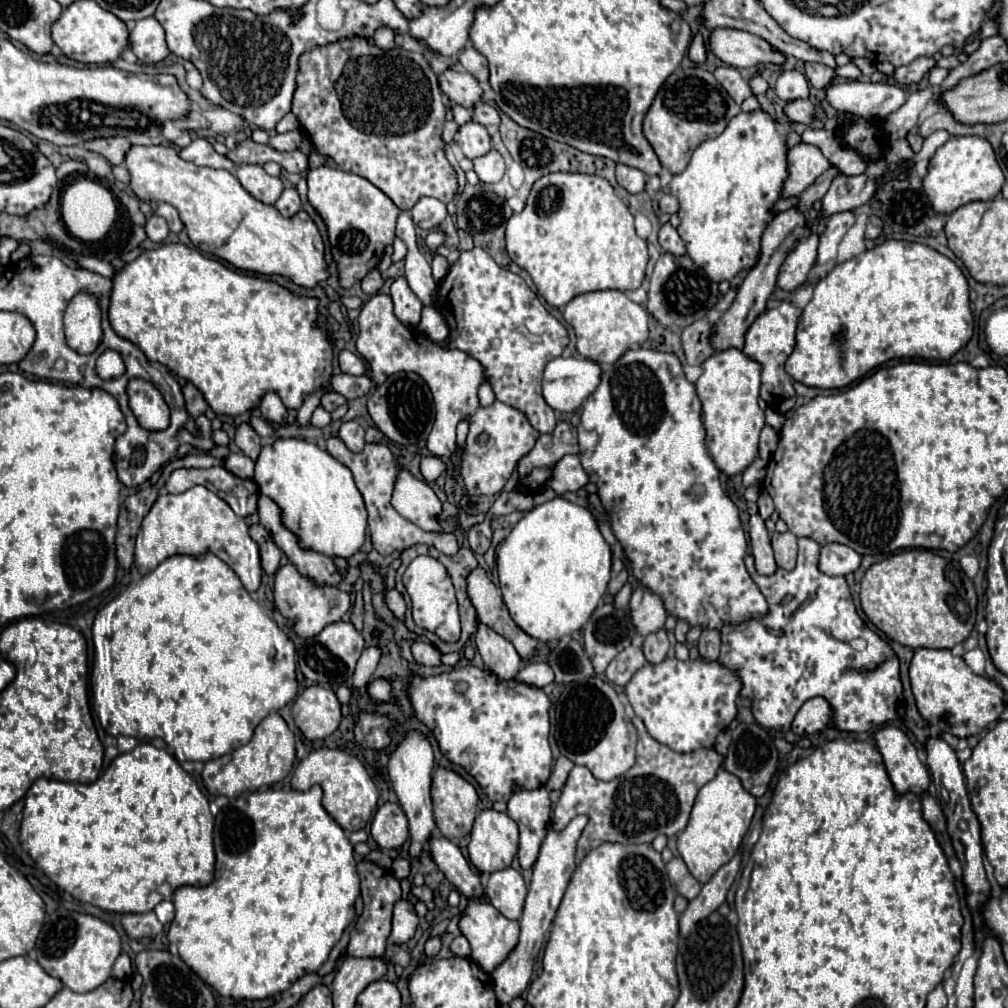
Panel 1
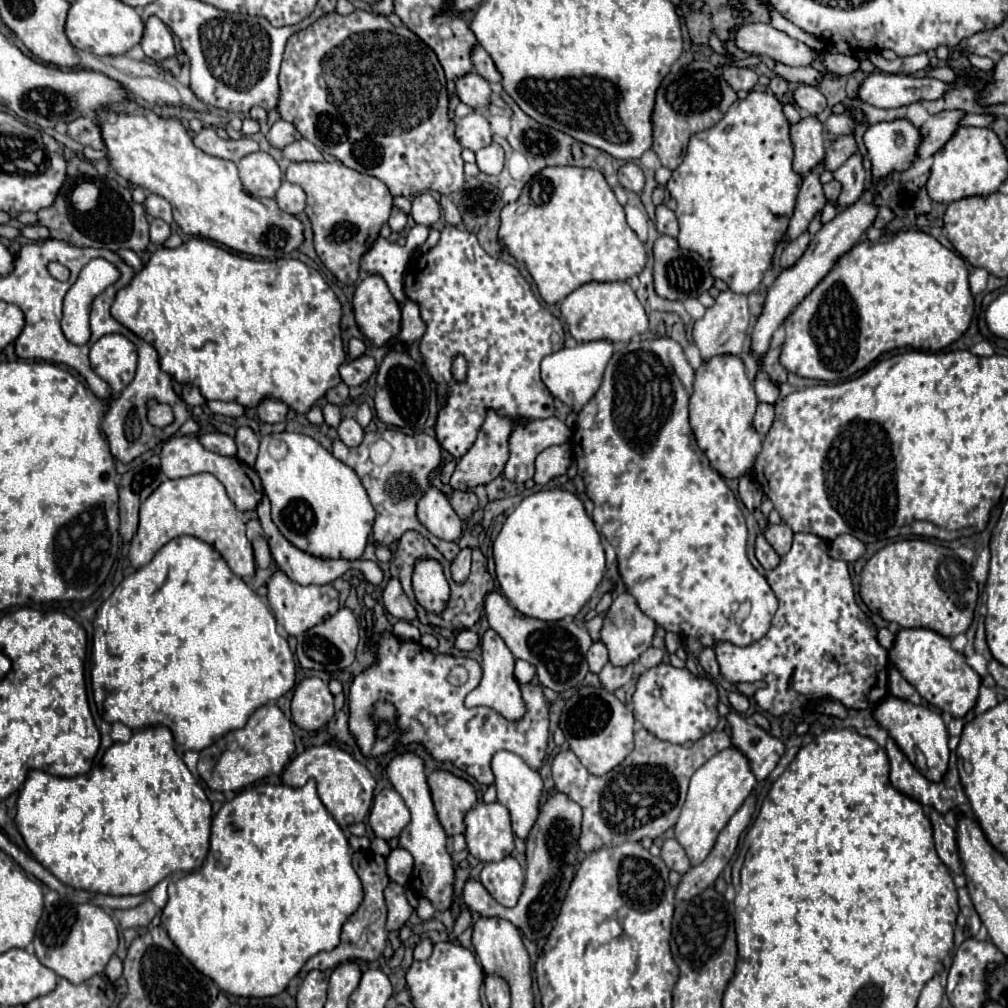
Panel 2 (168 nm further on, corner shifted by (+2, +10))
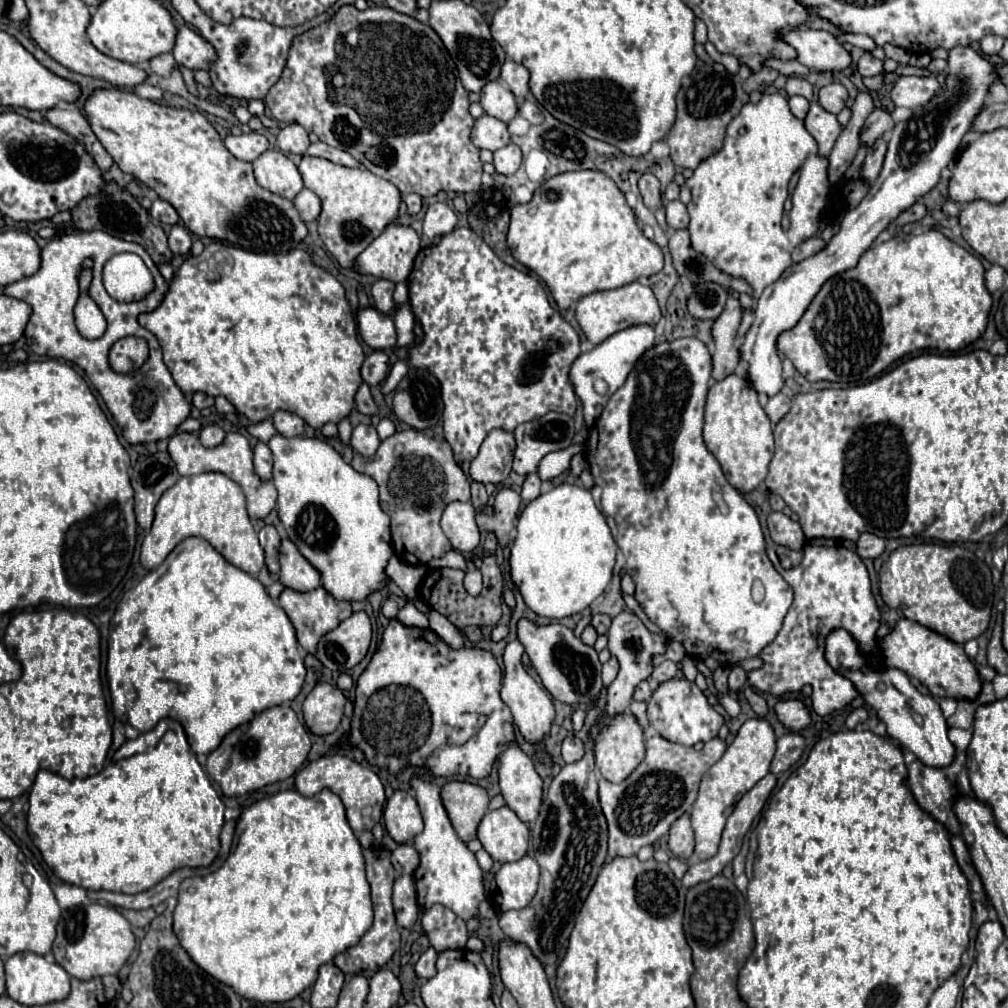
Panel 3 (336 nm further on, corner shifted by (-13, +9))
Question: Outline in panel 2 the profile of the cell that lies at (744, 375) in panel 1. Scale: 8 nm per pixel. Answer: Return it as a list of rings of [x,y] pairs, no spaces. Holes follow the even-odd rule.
[[[718,354],[716,358],[704,360],[700,364],[694,378],[694,394],[690,398],[690,424],[696,436],[696,444],[706,452],[710,466],[716,472],[720,472],[724,478],[740,478],[754,464],[754,458],[762,448],[762,440],[752,426],[756,406],[758,406],[758,398],[750,380],[746,378],[746,368],[740,356]]]

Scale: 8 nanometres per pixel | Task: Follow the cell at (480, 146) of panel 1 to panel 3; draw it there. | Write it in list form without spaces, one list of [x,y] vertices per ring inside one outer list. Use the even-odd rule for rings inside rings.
[[[483,115],[475,119],[475,127],[471,131],[471,141],[479,149],[497,151],[509,143],[511,135],[507,131],[507,125],[491,115]]]

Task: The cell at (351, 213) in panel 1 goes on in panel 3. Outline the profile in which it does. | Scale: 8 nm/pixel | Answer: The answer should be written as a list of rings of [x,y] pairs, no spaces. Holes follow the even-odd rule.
[[[303,155],[299,173],[303,175],[305,187],[321,199],[319,235],[323,243],[341,267],[353,267],[353,259],[397,217],[401,203],[399,189],[387,179],[373,175],[369,169],[349,169],[309,155]]]

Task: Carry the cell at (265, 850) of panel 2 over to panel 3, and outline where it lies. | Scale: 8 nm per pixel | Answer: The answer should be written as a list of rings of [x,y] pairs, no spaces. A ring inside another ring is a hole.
[[[293,789],[279,791],[279,793],[264,797],[263,801],[257,801],[253,805],[244,807],[239,815],[239,821],[237,821],[234,843],[227,861],[215,873],[183,879],[183,883],[179,887],[179,903],[173,911],[173,931],[175,931],[181,947],[191,955],[191,959],[195,959],[195,963],[199,967],[203,967],[203,971],[207,971],[211,977],[233,987],[233,991],[239,993],[241,997],[245,997],[249,1001],[259,1001],[259,1003],[283,1003],[283,1001],[297,997],[299,993],[303,993],[309,985],[315,983],[319,967],[323,963],[333,961],[335,955],[339,955],[339,953],[347,951],[349,947],[353,947],[355,943],[359,943],[359,939],[371,927],[371,923],[373,923],[371,893],[369,893],[361,845],[345,819],[345,807],[343,807],[341,799],[327,789],[321,791],[313,799],[301,797]]]

